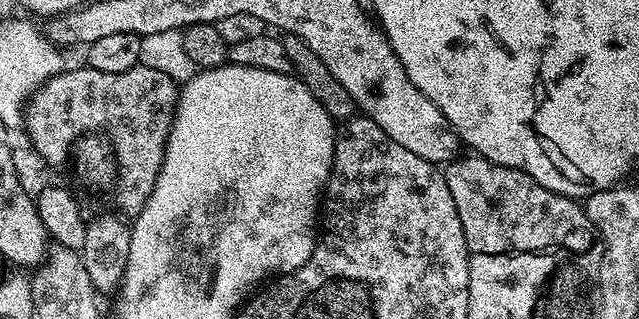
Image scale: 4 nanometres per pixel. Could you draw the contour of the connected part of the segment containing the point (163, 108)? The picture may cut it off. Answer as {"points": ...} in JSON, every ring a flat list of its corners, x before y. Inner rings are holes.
{"points":[[138,64,129,67,129,71,97,71,80,67,64,68,63,72,53,75,40,89,35,90,23,111,23,125,27,129,26,140,47,161,48,166,56,167,73,153,73,142,84,135,109,135,117,162,117,177,123,181,123,189,135,207,142,205,153,191,153,183,161,171,165,157,165,147,169,139,171,124,175,118,175,108,179,102,180,86,165,71]]}

